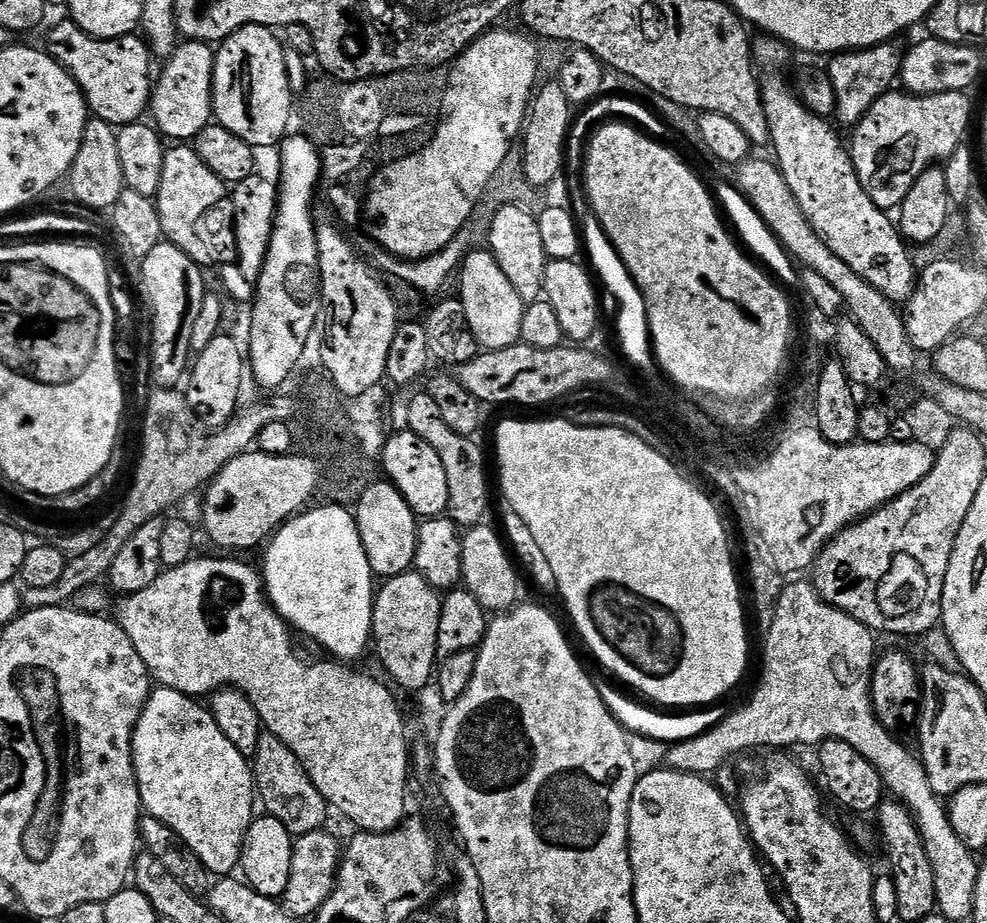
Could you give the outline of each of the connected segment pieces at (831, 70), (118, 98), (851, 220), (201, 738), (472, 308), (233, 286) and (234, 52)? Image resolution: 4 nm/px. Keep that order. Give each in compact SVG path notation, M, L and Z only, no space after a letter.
M888 41L884 44L878 44L873 48L857 49L854 52L837 53L829 60L830 64L826 66L828 76L834 85L836 115L835 121L838 121L848 128L854 128L858 121L869 112L870 106L874 104L878 97L883 96L889 91L900 77L901 64L904 61L905 49L901 48L899 41Z
M64 18L48 32L46 51L57 60L70 75L84 94L88 111L97 120L104 120L113 126L135 124L145 115L152 99L154 56L139 35L123 36L113 40L95 40L86 34L71 19Z
M761 35L754 44L754 60L761 69L772 72L768 77L763 77L760 97L766 110L766 122L770 122L770 134L772 135L771 151L776 151L774 155L775 163L794 194L794 198L799 202L805 218L813 227L815 232L829 246L830 250L854 270L870 286L874 286L893 302L907 302L912 299L913 291L918 283L918 272L912 268L909 256L909 245L897 225L892 224L887 211L877 206L868 197L866 190L862 190L862 182L858 182L858 174L852 165L852 157L849 149L840 141L840 136L831 128L829 121L822 116L815 116L808 107L800 101L796 94L795 87L788 84L779 76L776 71L784 68L788 64L789 45L783 40L778 40L774 36Z
M163 686L157 687L149 696L147 702L144 703L142 714L136 723L136 729L132 735L132 761L134 762L134 774L136 775L136 785L140 791L140 802L143 811L149 816L153 816L156 820L161 820L167 828L171 828L177 837L186 845L187 851L199 863L208 869L209 873L216 878L228 878L239 869L240 851L244 845L244 835L248 833L248 828L254 819L254 811L252 812L252 800L257 799L258 793L254 783L254 773L249 757L244 756L238 746L234 746L234 742L230 742L230 738L226 738L226 734L222 734L222 730L218 730L218 722L215 716L207 707L204 708L203 703L197 702L193 697L182 694L173 688Z
M477 250L468 253L458 269L460 292L458 299L466 310L468 330L472 332L481 349L497 352L521 343L523 314L526 301L510 286L510 278L502 274L502 266L492 257L491 251Z
M253 174L241 184L235 185L230 192L230 204L232 200L232 208L236 211L236 221L234 221L236 246L234 262L223 265L222 272L224 272L224 288L233 301L248 302L253 299L272 237L278 188L273 181L271 184L266 177L260 175Z
M251 24L227 36L214 52L216 61L212 75L212 115L215 123L230 130L230 134L238 134L238 138L242 138L242 142L246 142L254 150L275 149L290 132L288 123L292 120L294 93L287 80L284 50L281 37L273 29Z

